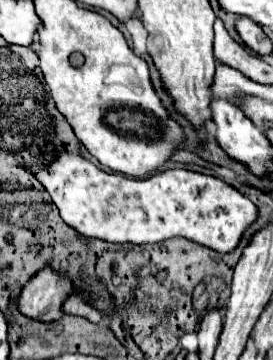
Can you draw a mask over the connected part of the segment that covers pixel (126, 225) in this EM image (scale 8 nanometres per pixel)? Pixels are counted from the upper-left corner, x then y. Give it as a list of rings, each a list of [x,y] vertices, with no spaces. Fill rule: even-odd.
[[[56,149],[52,161],[46,161],[44,167],[30,167],[30,173],[50,193],[66,225],[70,225],[84,237],[102,239],[108,243],[146,245],[180,235],[218,253],[230,253],[238,247],[244,231],[256,221],[256,205],[242,193],[238,193],[234,187],[226,185],[222,179],[186,169],[168,169],[162,173],[154,173],[146,179],[136,179],[126,177],[122,173],[106,173],[78,153],[66,153]]]

